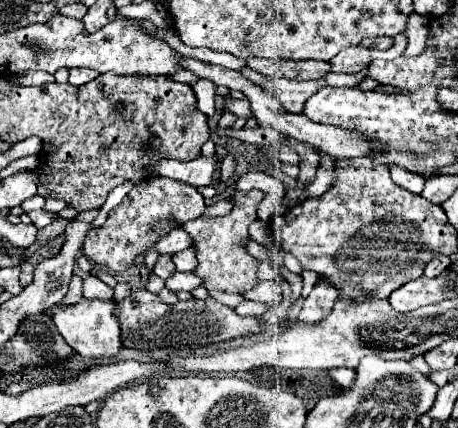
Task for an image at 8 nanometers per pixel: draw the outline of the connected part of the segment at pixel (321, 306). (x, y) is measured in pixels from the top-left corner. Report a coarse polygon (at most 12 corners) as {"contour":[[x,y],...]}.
{"contour":[[320,279],[304,301],[298,319],[322,321],[338,299],[338,289]]}

